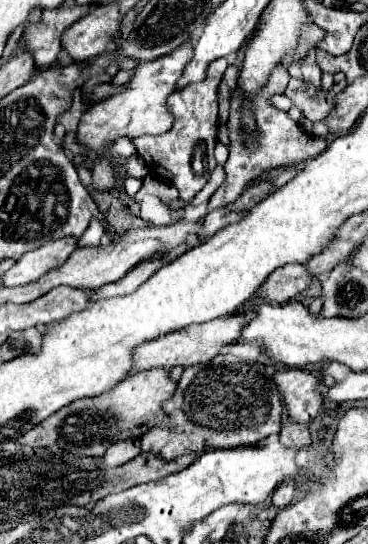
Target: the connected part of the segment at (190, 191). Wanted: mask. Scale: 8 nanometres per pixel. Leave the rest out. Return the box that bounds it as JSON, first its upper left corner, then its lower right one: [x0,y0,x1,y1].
[130,57,228,200]

